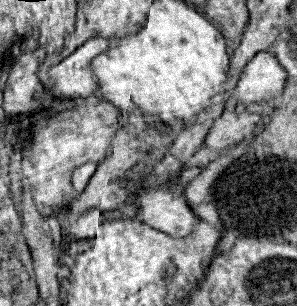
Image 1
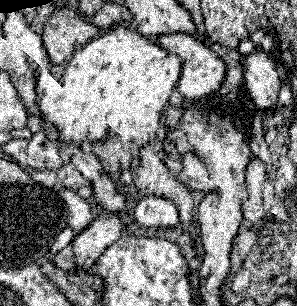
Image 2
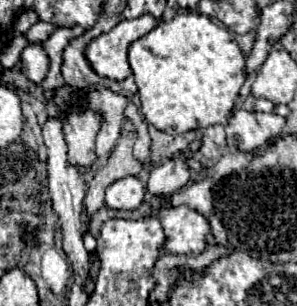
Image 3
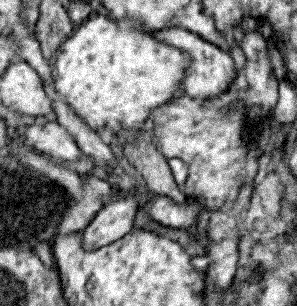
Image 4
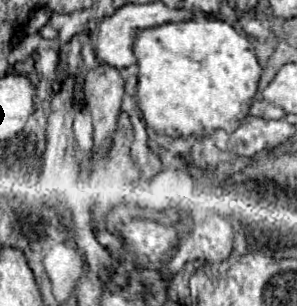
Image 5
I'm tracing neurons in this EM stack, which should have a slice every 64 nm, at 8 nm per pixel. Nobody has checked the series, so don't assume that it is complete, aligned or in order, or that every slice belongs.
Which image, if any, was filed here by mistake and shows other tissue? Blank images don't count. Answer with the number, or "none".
none

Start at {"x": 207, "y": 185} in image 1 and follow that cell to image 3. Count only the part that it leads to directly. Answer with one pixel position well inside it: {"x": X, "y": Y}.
{"x": 198, "y": 197}

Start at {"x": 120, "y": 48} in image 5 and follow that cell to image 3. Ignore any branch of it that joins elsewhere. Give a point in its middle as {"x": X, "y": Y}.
{"x": 108, "y": 56}

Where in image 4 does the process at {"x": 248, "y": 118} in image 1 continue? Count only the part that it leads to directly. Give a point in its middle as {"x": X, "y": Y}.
{"x": 55, "y": 141}

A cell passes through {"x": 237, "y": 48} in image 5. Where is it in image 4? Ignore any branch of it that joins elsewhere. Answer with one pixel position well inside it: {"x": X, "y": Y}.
{"x": 105, "y": 73}

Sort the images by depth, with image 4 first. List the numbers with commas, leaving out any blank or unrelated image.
4, 1, 2, 3, 5

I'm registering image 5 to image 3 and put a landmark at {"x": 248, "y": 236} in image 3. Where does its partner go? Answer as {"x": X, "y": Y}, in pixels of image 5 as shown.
{"x": 262, "y": 233}

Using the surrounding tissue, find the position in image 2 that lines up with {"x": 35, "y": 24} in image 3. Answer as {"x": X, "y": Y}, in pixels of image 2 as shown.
{"x": 259, "y": 45}

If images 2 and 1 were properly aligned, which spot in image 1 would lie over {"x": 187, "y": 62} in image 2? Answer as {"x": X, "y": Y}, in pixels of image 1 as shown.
{"x": 90, "y": 63}

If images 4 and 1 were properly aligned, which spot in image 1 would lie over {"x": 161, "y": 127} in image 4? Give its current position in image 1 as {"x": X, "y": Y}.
{"x": 110, "y": 127}

